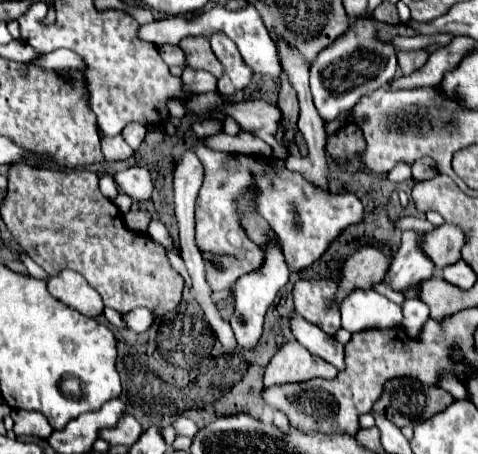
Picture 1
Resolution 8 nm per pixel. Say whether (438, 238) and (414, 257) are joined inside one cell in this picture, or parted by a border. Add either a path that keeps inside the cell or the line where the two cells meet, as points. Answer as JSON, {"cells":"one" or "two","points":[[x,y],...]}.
{"cells":"two","points":[[422,232],[423,237],[421,237],[420,248],[424,251],[424,254],[427,254],[428,258],[434,263],[435,269],[437,271]]}

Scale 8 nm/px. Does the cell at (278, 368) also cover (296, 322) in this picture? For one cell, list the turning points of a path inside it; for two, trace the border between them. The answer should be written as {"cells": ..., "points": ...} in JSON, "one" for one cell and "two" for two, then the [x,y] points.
{"cells":"two","points":[[295,341],[298,341],[312,354],[316,354],[317,357],[323,358],[332,366],[335,366],[339,371]]}

